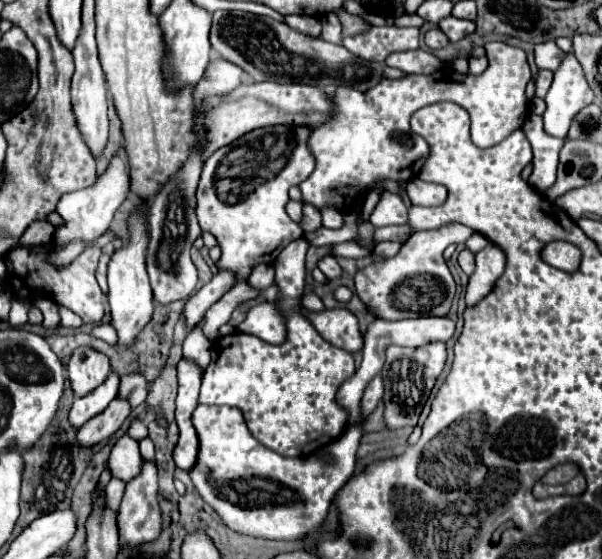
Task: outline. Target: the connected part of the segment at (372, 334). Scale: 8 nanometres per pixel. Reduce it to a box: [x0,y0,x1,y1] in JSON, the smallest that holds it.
[364,317,454,353]

